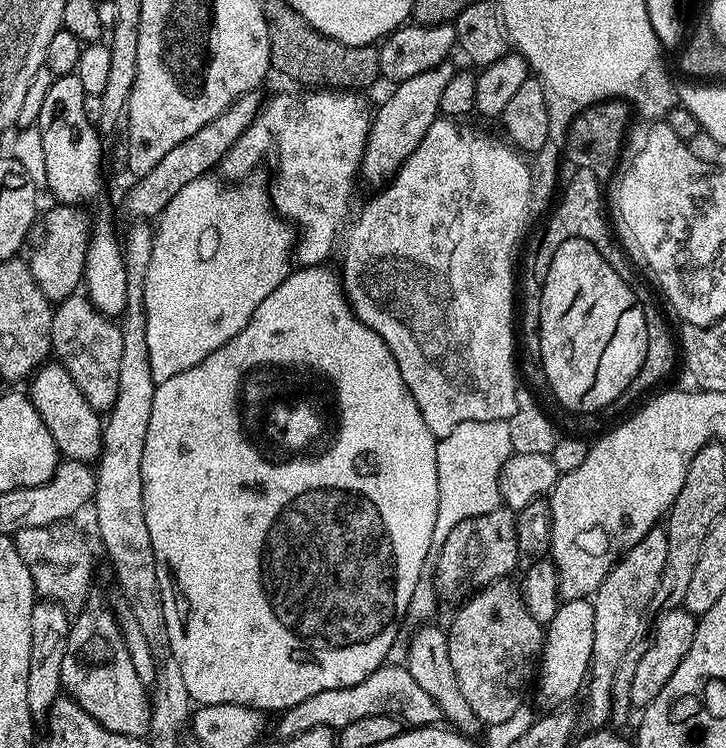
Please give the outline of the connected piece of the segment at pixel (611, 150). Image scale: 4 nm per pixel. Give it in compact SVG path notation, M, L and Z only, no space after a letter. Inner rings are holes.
M613 98L590 105L573 118L562 145L560 167L562 188L574 187L572 180L575 180L580 172L589 171L596 180L596 190L607 191L628 128L630 114L632 115L632 110L627 101Z

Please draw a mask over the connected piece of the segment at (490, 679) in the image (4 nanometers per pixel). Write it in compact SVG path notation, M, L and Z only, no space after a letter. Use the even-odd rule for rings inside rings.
M511 579L495 580L478 592L472 593L459 605L452 625L447 625L450 666L454 666L454 678L458 678L458 690L466 697L470 710L478 714L481 725L489 726L503 722L513 716L525 703L524 691L529 691L538 672L540 654L544 650L545 629L534 619L524 606L524 598L519 587L512 585Z

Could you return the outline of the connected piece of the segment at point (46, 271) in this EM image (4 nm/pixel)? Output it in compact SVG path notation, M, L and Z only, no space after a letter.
M57 203L48 213L43 213L44 237L40 245L27 257L30 274L34 274L34 282L38 282L38 290L46 294L53 302L65 300L81 287L84 278L84 263L90 235L90 220L81 207L71 204Z

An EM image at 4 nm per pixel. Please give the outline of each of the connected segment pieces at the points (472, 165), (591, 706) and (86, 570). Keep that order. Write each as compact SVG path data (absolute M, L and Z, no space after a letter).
M437 118L426 130L426 138L418 142L418 150L406 158L406 162L395 176L379 189L380 192L360 212L360 217L352 224L348 232L348 241L344 244L344 265L338 268L344 294L352 313L370 330L382 338L398 364L402 382L414 398L422 414L422 422L439 438L450 434L454 426L462 422L494 422L508 420L516 409L516 364L512 355L516 352L516 340L512 337L512 255L516 252L516 243L520 240L520 231L524 220L529 219L528 203L532 189L532 170L529 161L517 149L507 143L499 144L480 132L470 132L459 128L459 123L448 118Z
M657 526L651 528L648 533L646 533L643 538L641 538L636 544L633 544L631 548L627 549L617 559L616 565L610 570L610 574L602 582L602 586L597 590L594 599L592 600L592 605L594 606L594 650L592 651L592 661L588 667L588 679L586 681L586 695L583 697L584 700L584 716L582 712L582 720L584 720L589 725L587 726L592 730L600 730L605 727L612 719L612 691L614 690L614 676L618 674L618 666L622 666L622 657L626 655L626 650L630 650L630 646L635 642L635 640L641 639L642 633L640 632L644 628L644 620L648 616L648 607L650 606L650 598L654 598L654 590L658 590L658 578L662 574L662 566L666 566L666 538L668 537L667 531L663 527Z
M68 522L18 530L15 534L16 549L30 570L30 578L41 601L62 606L69 614L83 612L88 598L93 595L92 552L88 540Z

